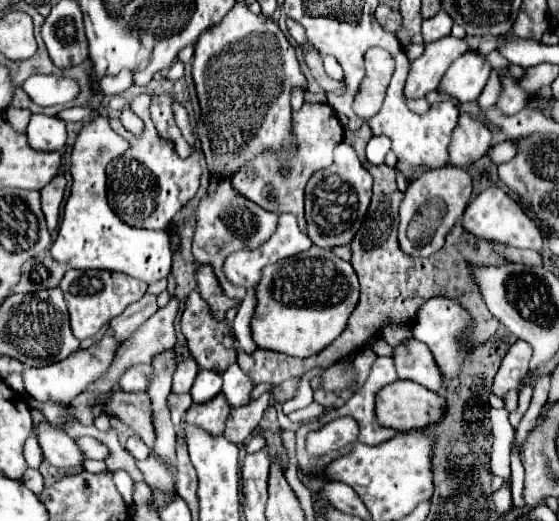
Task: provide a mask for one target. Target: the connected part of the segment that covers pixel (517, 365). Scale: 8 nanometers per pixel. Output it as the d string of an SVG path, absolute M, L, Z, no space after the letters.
M515 341L511 345L511 349L507 351L497 375L495 375L495 381L493 381L493 387L491 391L497 395L497 397L505 397L509 391L519 391L523 385L525 385L525 379L529 375L529 361L531 361L531 349L529 349L529 343L525 341Z

